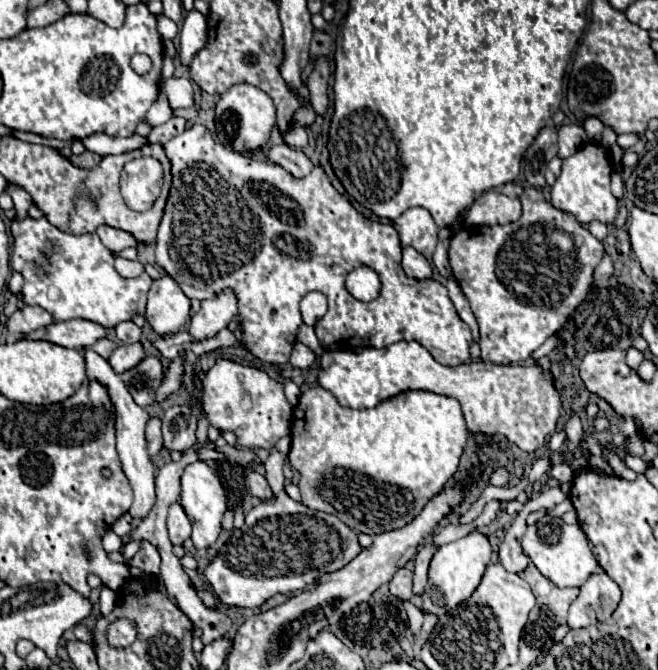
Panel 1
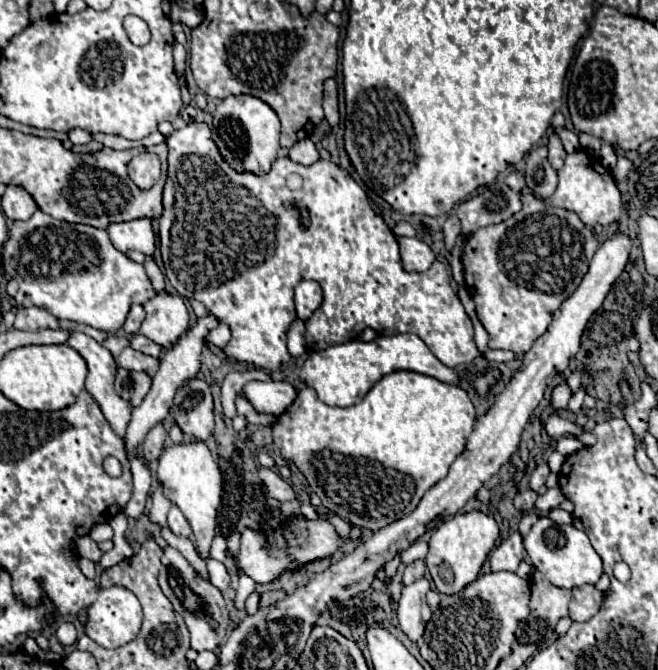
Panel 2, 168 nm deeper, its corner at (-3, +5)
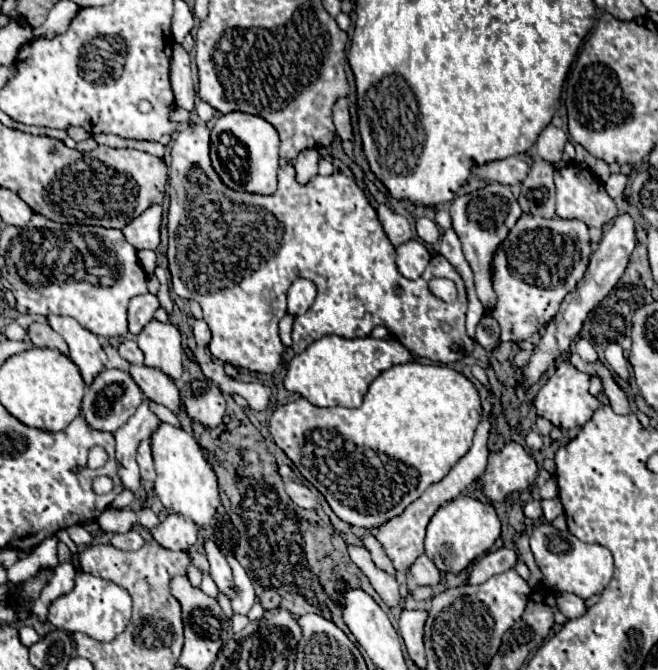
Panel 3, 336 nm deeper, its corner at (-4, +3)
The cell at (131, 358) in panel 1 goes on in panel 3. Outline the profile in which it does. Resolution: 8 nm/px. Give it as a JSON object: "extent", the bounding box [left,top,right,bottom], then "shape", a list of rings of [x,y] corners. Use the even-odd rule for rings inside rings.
{"extent":[130,365,182,413],"shape":[[[130,365],[130,375],[144,393],[144,397],[168,407],[172,413],[178,413],[182,409],[182,397],[178,387],[158,369],[148,369],[146,365]]]}

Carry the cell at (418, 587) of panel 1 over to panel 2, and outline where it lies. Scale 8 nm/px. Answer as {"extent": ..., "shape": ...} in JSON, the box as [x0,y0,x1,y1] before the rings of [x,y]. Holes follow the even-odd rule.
{"extent":[397,577,431,641],"shape":[[[423,577],[423,579],[417,579],[413,585],[403,587],[403,593],[399,599],[399,609],[397,609],[399,625],[411,641],[417,641],[423,637],[425,625],[431,619],[431,609],[425,603],[427,591],[429,591],[429,581]]]}

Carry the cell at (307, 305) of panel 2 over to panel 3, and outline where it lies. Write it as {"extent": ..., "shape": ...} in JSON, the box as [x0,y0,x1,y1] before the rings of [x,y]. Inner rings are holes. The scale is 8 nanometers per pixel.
{"extent":[288,279,316,315],"shape":[[[296,279],[288,287],[288,313],[290,315],[306,313],[314,297],[316,297],[316,285],[312,285],[312,281],[308,279]]]}

